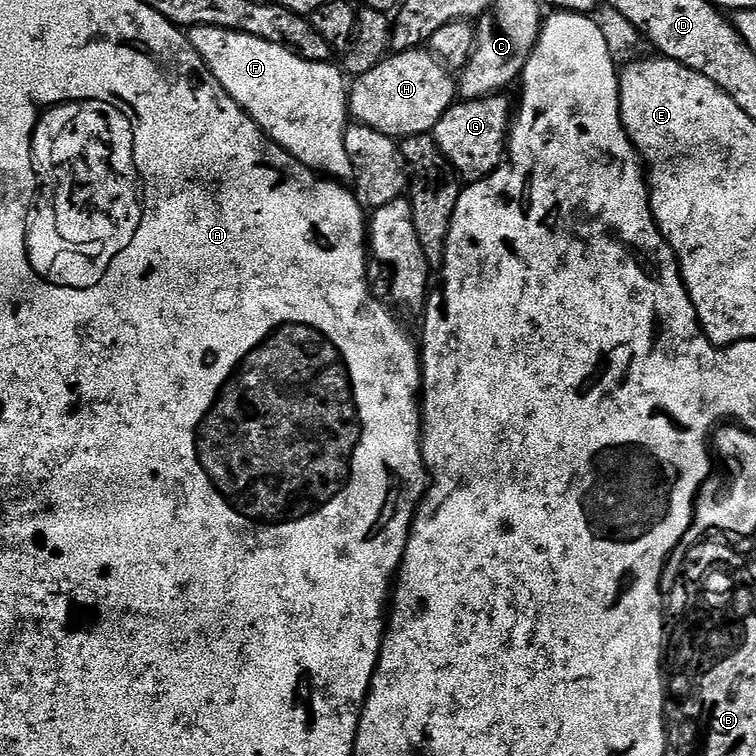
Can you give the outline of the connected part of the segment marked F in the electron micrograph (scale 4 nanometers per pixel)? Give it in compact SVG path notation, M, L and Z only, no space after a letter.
M196 27L187 33L189 42L198 50L202 62L214 74L214 78L242 106L256 125L278 146L282 146L298 162L302 162L313 172L321 173L341 182L352 180L350 154L346 154L346 138L344 131L350 123L348 110L349 85L346 76L335 63L310 62L290 49L274 42L266 42L262 38L245 36L243 32L231 32L218 27Z

